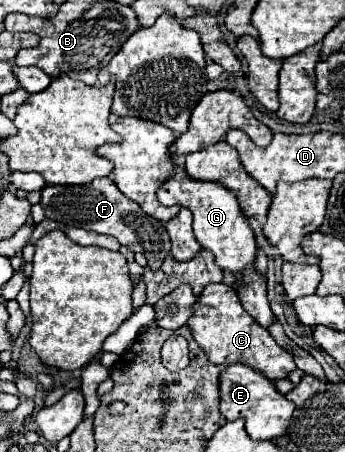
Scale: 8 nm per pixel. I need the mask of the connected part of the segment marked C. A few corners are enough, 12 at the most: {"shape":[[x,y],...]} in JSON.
{"shape":[[226,283],[206,285],[188,323],[210,363],[284,379],[294,357]]}

